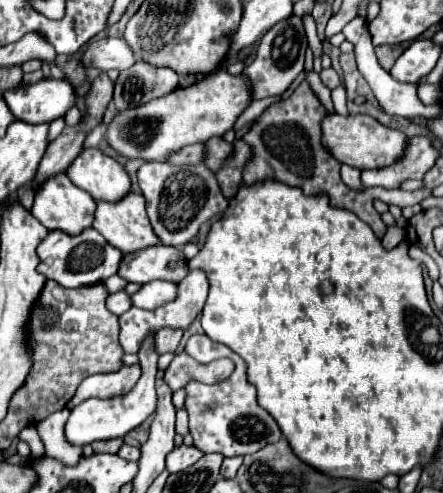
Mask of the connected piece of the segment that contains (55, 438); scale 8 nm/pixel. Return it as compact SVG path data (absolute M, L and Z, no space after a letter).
M68 408L58 410L50 416L46 416L42 422L36 424L36 430L46 446L46 456L58 458L68 466L78 464L78 460L82 458L82 448L70 444L64 436L64 424L68 420Z

